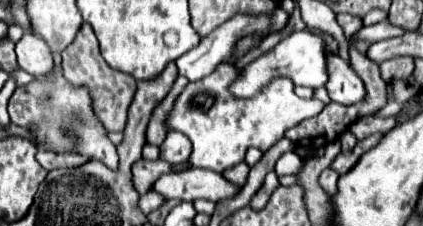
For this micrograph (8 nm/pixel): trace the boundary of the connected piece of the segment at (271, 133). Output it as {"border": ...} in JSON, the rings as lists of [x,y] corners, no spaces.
{"border":[[[218,65],[210,77],[200,79],[198,83],[188,83],[182,95],[174,101],[170,109],[170,123],[166,119],[168,129],[182,131],[192,141],[190,165],[212,169],[222,173],[234,163],[244,161],[244,155],[250,147],[266,151],[280,137],[284,137],[286,129],[298,125],[300,121],[318,115],[324,103],[314,99],[300,99],[294,93],[294,85],[290,79],[272,81],[260,95],[252,99],[234,99],[228,91],[228,85],[238,75],[238,67],[234,65]]]}

